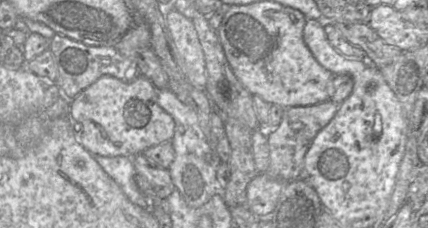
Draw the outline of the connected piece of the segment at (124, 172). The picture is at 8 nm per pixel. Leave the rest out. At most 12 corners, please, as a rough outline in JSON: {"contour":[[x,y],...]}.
{"contour":[[94,155],[95,161],[130,201],[151,209],[153,201],[137,187],[130,156]]}

